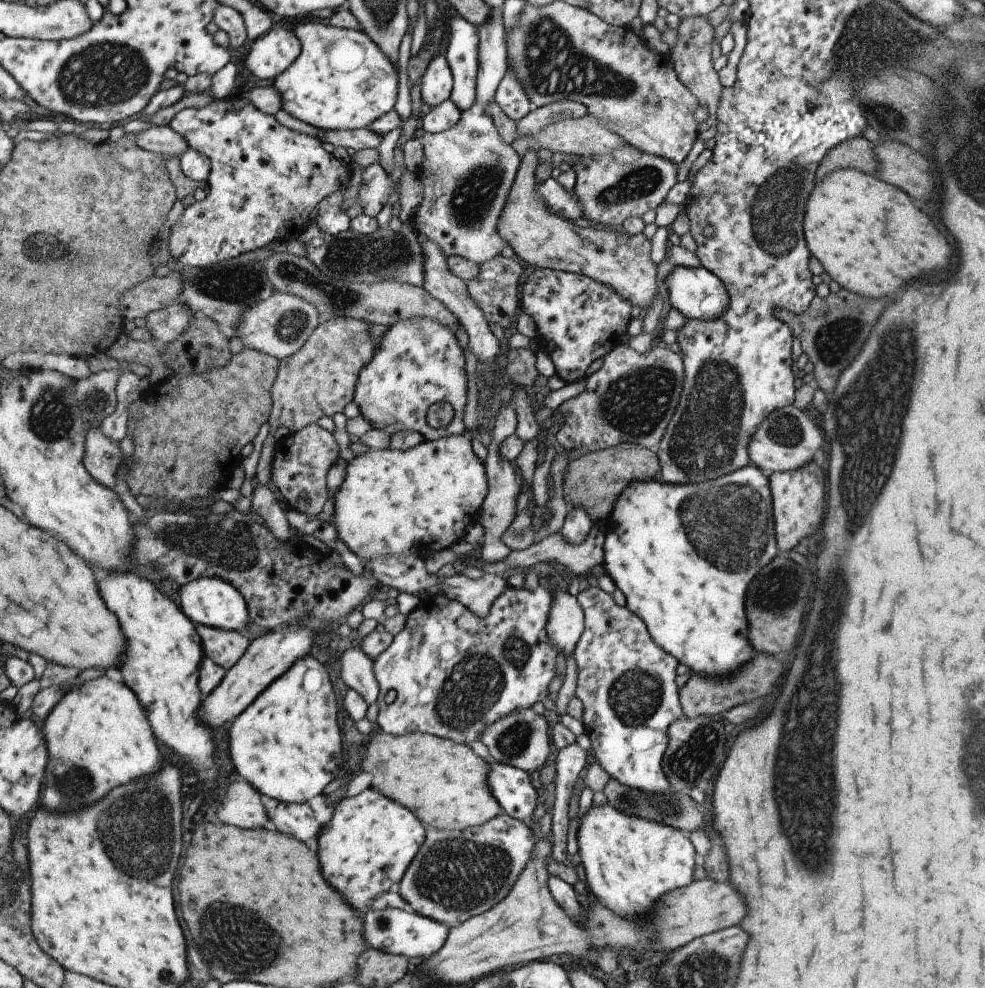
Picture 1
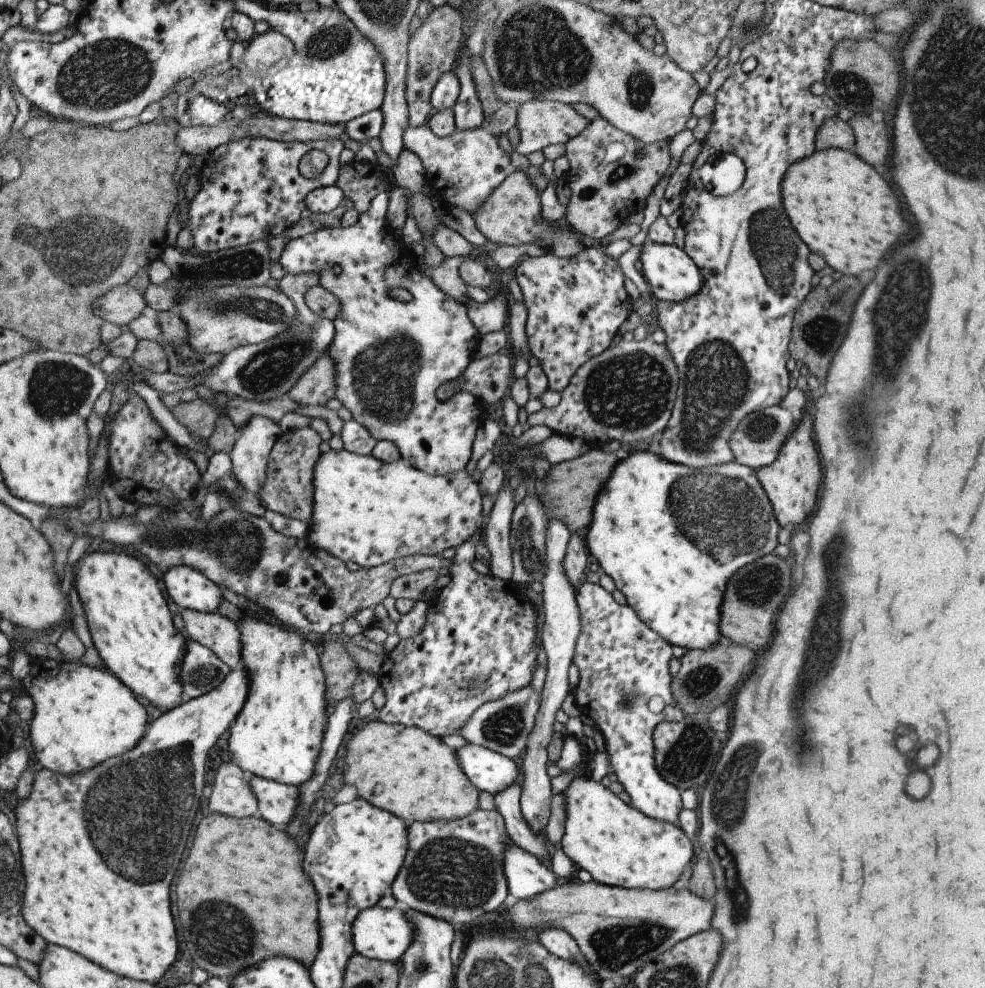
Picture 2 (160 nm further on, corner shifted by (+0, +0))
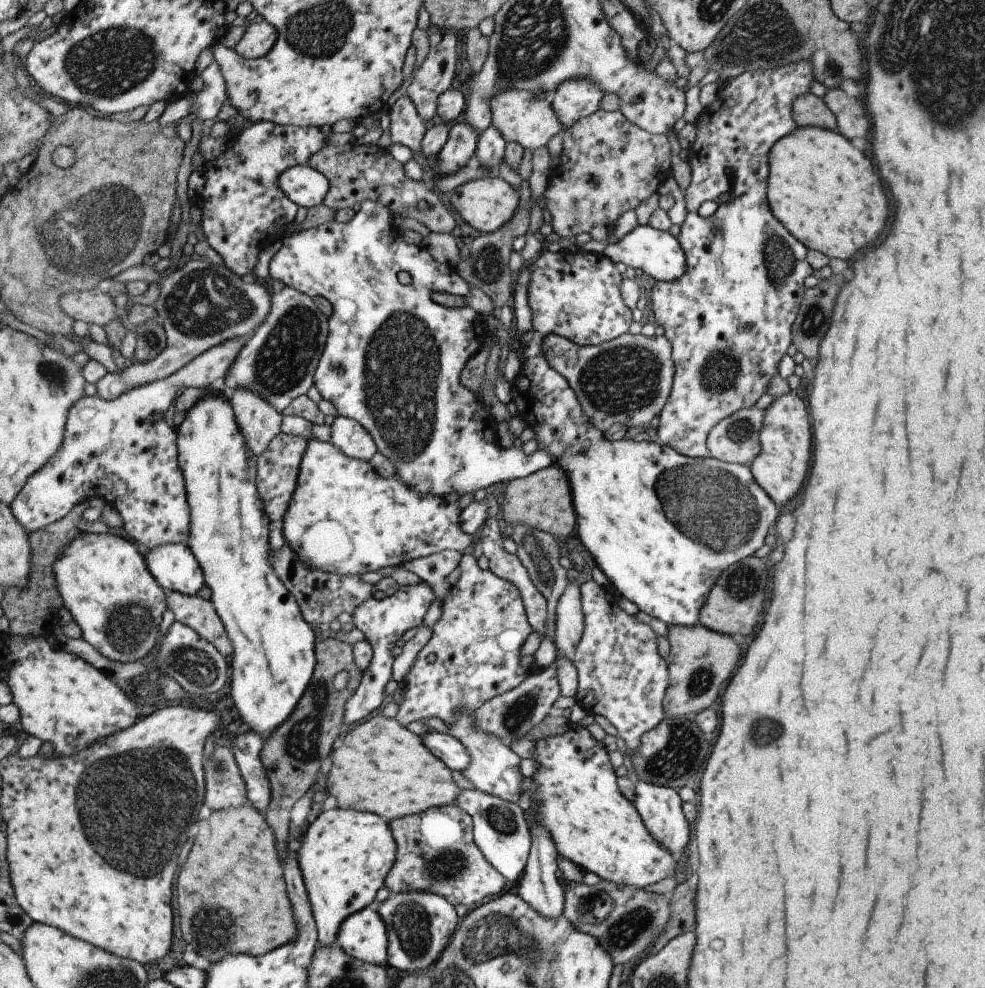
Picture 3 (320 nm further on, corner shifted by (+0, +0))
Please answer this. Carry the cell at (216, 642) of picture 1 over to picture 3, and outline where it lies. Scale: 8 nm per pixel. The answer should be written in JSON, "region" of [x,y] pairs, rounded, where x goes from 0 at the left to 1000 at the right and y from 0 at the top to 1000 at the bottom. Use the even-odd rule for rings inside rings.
{"region":[[[174,598],[169,603],[169,615],[176,620],[177,628],[184,630],[189,635],[195,636],[206,648],[214,651],[226,664],[235,662],[235,652],[228,644],[228,638],[214,613],[212,607],[208,607],[201,602],[189,602],[180,598]]]}

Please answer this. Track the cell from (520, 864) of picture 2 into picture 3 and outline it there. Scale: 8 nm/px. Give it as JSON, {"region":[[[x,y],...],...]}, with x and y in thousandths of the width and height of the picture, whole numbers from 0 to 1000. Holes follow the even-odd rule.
{"region":[[[468,799],[459,814],[476,824],[479,849],[490,868],[514,889],[515,893],[525,893],[538,859],[538,844],[527,816],[482,799]]]}

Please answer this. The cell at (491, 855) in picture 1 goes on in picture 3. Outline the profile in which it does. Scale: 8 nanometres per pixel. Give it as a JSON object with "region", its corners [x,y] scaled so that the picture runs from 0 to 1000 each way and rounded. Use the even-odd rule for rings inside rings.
{"region":[[[460,814],[438,817],[428,823],[398,828],[393,832],[401,851],[401,868],[389,888],[397,904],[432,901],[446,904],[460,917],[471,915],[481,920],[513,899],[511,889],[481,855],[476,824]]]}

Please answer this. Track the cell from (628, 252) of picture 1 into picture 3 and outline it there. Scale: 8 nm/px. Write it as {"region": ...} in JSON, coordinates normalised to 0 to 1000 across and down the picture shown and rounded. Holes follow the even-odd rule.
{"region":[[[487,179],[476,182],[456,194],[456,206],[460,209],[464,217],[478,231],[492,237],[514,227],[525,211],[526,200],[526,194],[507,179]]]}

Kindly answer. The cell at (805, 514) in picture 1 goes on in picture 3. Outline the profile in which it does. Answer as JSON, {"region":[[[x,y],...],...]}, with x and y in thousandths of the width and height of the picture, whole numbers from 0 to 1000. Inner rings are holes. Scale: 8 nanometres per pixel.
{"region":[[[805,395],[787,402],[774,415],[770,437],[772,456],[759,472],[766,488],[779,499],[787,510],[797,510],[809,500],[821,474],[821,443],[823,443],[823,423],[817,409],[809,403]]]}

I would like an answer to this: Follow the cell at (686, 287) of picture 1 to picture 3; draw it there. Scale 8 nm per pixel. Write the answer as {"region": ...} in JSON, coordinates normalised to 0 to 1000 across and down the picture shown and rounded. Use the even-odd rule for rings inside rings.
{"region":[[[657,226],[648,227],[624,246],[616,246],[611,256],[622,266],[649,271],[665,284],[684,284],[696,272],[695,258],[685,242],[677,234],[667,233]]]}

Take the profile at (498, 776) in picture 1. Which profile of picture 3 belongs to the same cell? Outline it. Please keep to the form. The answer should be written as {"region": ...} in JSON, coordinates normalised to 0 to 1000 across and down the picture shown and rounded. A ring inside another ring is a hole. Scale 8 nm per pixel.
{"region":[[[438,738],[430,743],[424,744],[424,746],[438,760],[438,763],[451,771],[456,779],[467,781],[468,778],[471,778],[471,775],[474,775],[474,760],[458,744]]]}

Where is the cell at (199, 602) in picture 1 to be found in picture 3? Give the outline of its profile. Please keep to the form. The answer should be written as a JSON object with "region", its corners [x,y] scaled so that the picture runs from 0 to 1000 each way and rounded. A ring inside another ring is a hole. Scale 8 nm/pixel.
{"region":[[[187,550],[153,554],[145,565],[151,581],[164,596],[200,602],[206,585],[196,561]]]}

